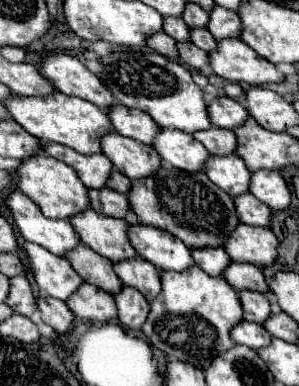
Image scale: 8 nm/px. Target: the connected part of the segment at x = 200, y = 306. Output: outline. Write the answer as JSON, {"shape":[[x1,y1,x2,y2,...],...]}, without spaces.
{"shape":[[194,266,190,268,190,272,162,272,162,292,158,298,150,302,150,316,142,332,152,342,152,346,162,350,170,360,188,362,194,364,194,368,198,370,206,370,214,358,236,346,234,338,230,336,230,330,234,328,234,324,240,324,242,320,244,314,238,292,230,288,230,284,224,278,212,278,198,266]]}

